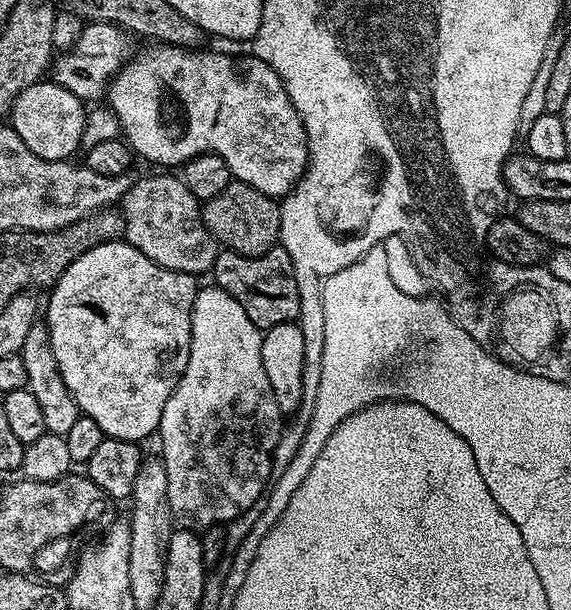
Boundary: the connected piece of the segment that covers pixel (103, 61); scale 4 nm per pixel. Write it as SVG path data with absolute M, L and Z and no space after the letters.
M100 20L82 25L77 43L67 51L58 53L51 66L52 81L57 82L67 92L71 92L86 104L96 103L106 97L109 83L122 70L135 53L134 39L119 26Z

